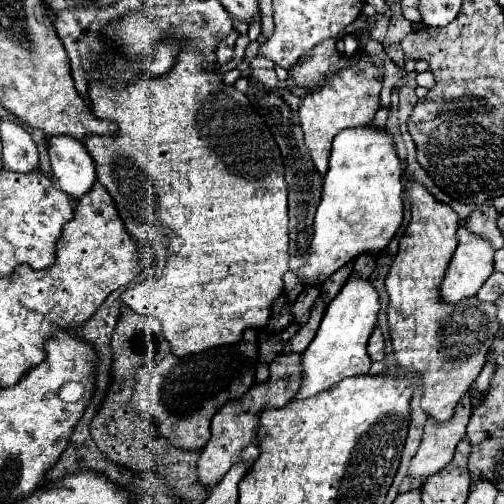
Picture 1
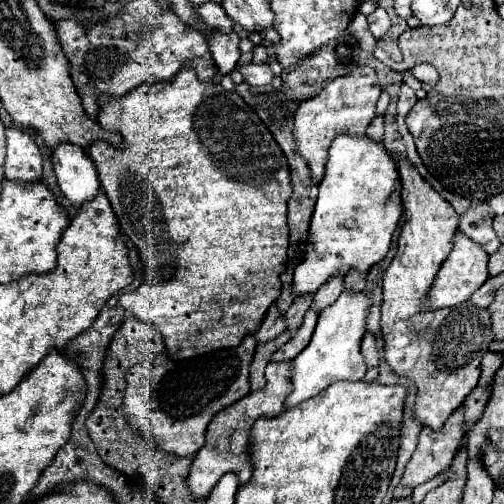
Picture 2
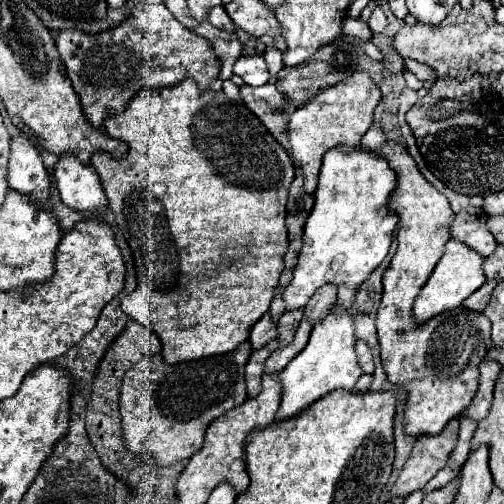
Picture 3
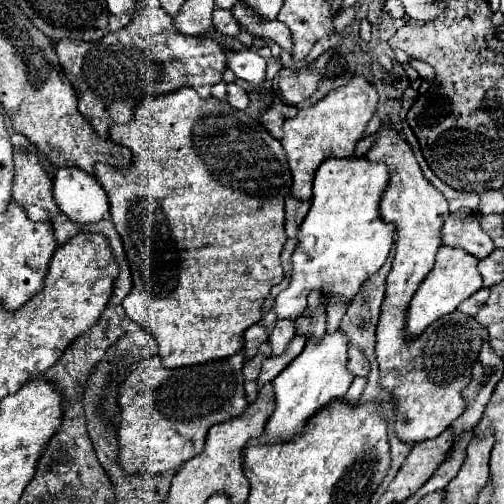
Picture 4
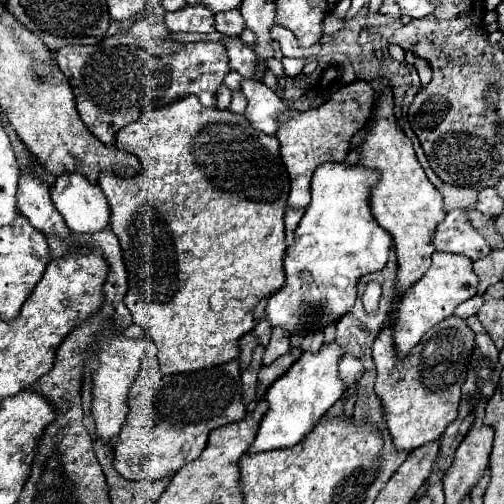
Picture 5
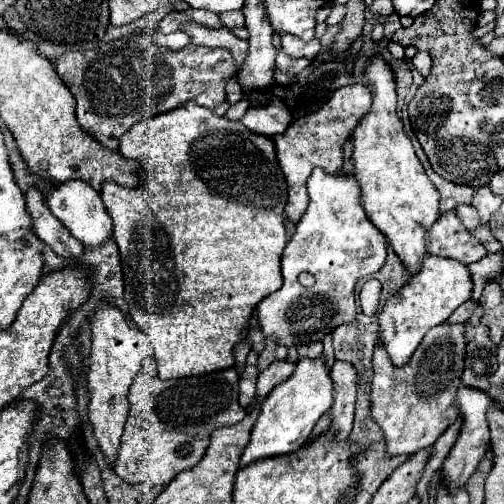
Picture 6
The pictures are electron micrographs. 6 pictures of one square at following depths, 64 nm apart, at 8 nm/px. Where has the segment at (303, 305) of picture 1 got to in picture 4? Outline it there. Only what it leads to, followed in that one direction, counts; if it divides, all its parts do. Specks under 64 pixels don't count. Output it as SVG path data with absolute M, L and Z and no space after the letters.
M278 320L274 332L268 338L270 348L272 348L270 356L280 356L292 338L294 338L294 322L292 320Z

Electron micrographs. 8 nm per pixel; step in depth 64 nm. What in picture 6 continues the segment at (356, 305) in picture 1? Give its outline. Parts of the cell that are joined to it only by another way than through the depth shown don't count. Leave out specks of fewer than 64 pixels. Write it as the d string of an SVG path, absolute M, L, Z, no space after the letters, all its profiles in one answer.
M322 358L300 360L296 364L294 374L284 384L276 386L260 406L260 416L250 432L250 444L242 452L240 468L256 460L296 452L306 442L316 422L324 412L328 412L330 406L332 406L332 380L330 370L324 366L324 360Z

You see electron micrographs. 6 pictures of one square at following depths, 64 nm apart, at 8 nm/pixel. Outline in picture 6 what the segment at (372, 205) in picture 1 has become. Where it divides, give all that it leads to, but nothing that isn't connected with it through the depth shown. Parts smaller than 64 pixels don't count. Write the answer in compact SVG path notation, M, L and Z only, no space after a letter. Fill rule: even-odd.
M320 168L312 172L308 178L308 196L310 204L296 224L296 232L292 234L290 242L284 248L282 254L282 276L284 284L278 292L266 296L262 302L256 304L258 324L266 338L276 338L280 346L302 346L312 342L322 342L326 334L330 334L334 328L342 324L350 324L356 320L356 304L354 304L354 288L356 282L368 274L378 272L384 266L386 260L386 236L368 220L360 206L360 188L354 176L342 176L342 174L324 174ZM302 272L308 272L314 276L314 286L306 288L300 284L298 276Z

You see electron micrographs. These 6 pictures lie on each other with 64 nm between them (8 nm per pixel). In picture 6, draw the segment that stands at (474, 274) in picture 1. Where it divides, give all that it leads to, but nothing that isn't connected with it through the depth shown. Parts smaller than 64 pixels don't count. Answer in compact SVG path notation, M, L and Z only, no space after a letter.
M428 256L420 272L414 274L398 292L394 292L388 298L386 306L378 312L380 332L376 346L384 346L394 366L398 368L404 366L414 354L416 346L422 342L424 334L430 328L444 324L460 304L470 300L470 294L472 294L472 280L468 274L468 266L464 266L458 260Z

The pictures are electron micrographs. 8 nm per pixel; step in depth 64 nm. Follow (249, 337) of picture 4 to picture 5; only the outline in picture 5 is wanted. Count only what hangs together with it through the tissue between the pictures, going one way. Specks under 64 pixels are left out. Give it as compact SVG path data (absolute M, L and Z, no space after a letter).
M248 332L246 336L242 336L242 340L238 342L238 346L240 346L238 364L240 364L240 368L244 370L244 368L250 364L250 358L252 358L252 350L258 346L258 340L256 340L256 336L254 336L252 332Z

